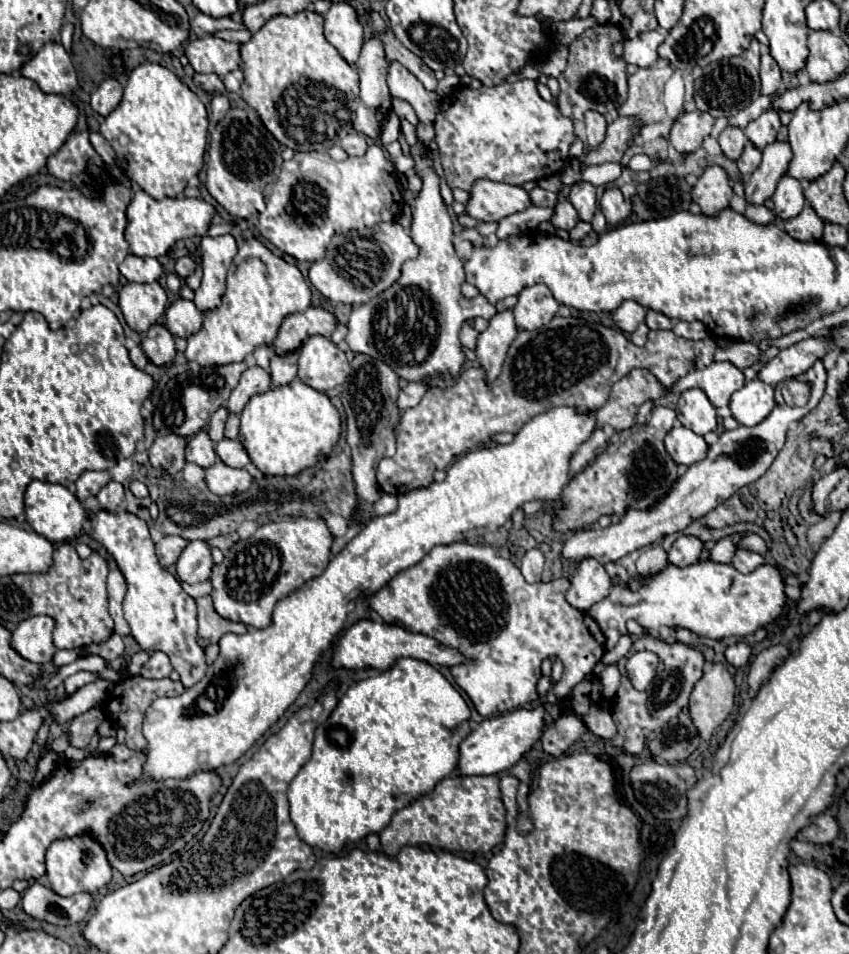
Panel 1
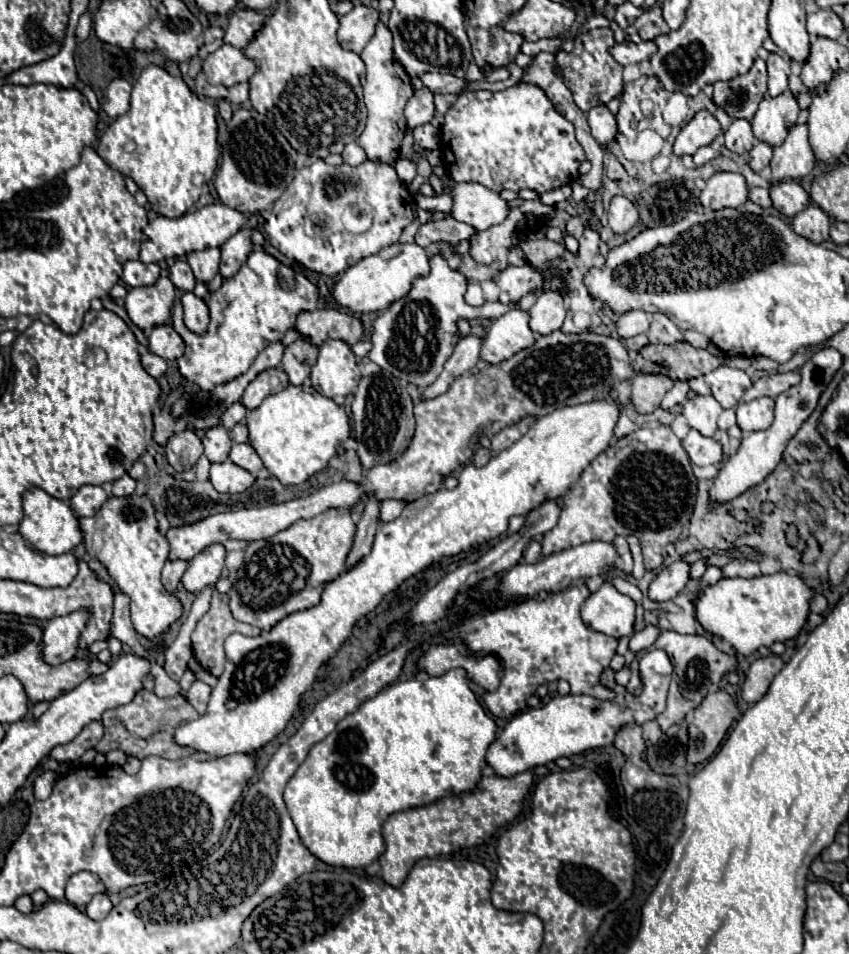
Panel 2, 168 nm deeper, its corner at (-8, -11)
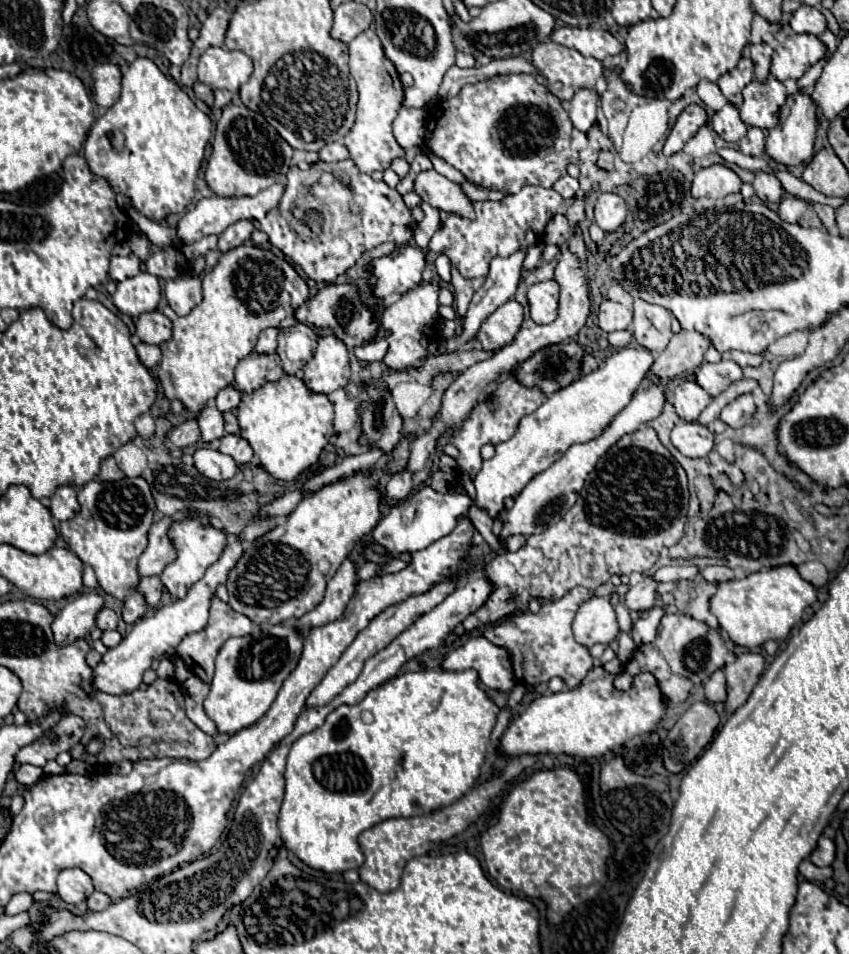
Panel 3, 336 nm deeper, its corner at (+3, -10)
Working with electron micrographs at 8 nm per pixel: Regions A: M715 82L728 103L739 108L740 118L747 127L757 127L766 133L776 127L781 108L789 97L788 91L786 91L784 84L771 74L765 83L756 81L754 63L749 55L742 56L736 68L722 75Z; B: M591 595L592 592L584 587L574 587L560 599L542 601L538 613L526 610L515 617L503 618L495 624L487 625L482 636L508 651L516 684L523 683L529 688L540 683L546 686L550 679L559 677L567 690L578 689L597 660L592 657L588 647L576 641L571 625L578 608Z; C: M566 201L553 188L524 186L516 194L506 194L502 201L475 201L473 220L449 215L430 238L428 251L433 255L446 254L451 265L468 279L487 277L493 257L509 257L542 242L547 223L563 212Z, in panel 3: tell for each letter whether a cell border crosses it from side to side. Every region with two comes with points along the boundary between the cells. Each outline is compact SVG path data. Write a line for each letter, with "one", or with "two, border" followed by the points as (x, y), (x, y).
A: two, border (754, 77), (741, 91), (742, 101), (740, 108)
B: one
C: one

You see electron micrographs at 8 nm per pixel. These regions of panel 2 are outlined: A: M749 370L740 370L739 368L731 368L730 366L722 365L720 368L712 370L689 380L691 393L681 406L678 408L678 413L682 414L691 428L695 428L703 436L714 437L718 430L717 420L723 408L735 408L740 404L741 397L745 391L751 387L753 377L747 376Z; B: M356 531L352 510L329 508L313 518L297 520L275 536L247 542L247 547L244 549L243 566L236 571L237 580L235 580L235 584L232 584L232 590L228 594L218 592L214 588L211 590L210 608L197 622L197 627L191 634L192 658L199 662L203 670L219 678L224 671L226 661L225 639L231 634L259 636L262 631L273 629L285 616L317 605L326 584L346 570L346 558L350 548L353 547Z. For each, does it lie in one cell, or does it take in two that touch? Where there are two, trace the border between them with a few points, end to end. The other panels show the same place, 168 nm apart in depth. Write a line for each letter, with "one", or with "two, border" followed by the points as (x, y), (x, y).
A: two, border (691, 392), (711, 395), (723, 407)
B: two, border (228, 594), (229, 608), (233, 617), (262, 630)

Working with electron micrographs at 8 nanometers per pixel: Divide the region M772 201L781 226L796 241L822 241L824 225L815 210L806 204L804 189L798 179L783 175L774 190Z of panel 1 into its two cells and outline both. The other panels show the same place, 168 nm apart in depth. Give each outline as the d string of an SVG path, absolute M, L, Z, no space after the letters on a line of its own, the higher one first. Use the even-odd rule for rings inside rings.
M783 175L774 190L772 201L775 208L772 210L781 223L798 217L801 210L806 206L804 189L798 179L789 175Z
M806 204L798 217L781 223L782 228L796 241L822 241L826 223L817 216L815 210Z

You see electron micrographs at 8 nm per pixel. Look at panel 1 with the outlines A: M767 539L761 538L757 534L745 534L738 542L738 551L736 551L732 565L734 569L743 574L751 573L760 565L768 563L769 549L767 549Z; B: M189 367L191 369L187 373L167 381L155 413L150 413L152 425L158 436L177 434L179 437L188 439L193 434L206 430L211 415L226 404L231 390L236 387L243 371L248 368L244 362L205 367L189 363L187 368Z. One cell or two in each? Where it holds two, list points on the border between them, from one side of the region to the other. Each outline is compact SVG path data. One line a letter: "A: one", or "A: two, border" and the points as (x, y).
A: two, border (738, 549), (747, 548), (766, 556)
B: one

